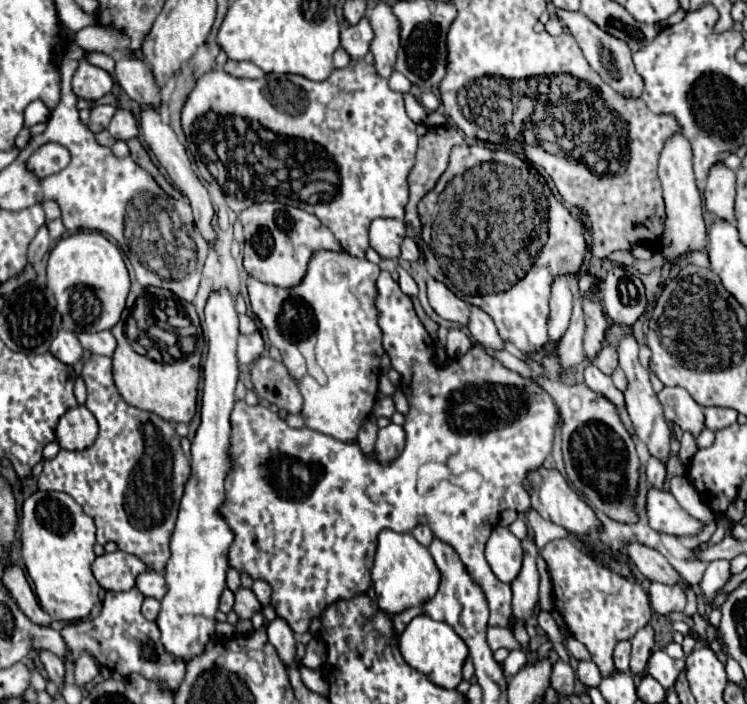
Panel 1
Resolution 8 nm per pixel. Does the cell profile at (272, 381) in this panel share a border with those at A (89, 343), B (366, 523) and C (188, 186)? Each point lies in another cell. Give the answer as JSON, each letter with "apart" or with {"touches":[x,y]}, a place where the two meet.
{"A":"apart","B":{"touches":[264,403]},"C":"apart"}

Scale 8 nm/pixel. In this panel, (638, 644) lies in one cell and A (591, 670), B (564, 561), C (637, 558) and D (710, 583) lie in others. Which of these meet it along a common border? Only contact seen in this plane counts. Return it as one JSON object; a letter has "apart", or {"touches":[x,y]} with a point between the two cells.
{"A":"apart","B":{"touches":[638,629]},"C":"apart","D":"apart"}

